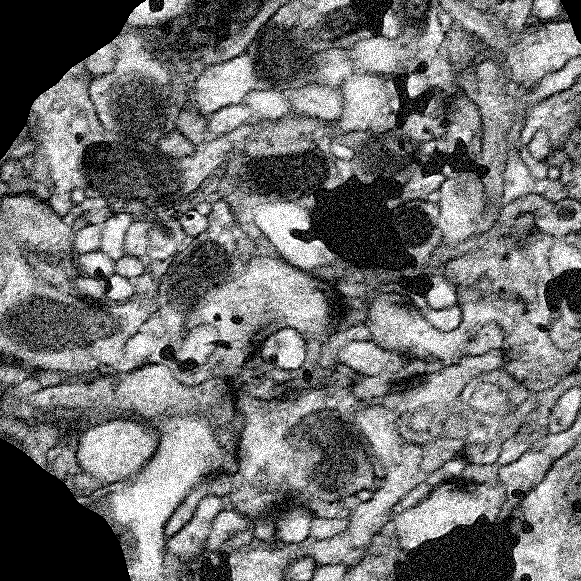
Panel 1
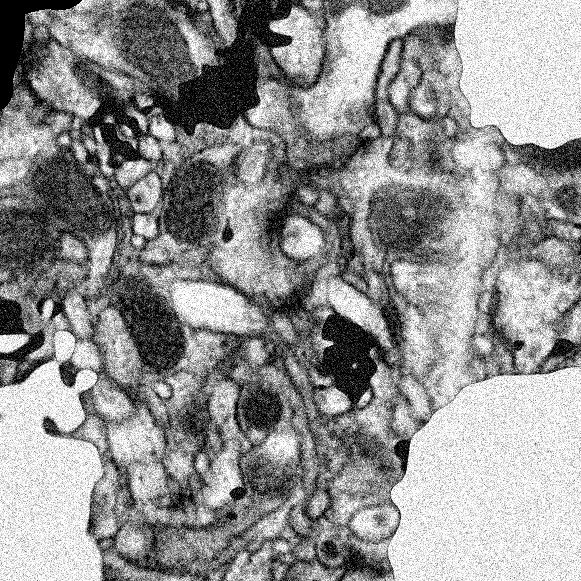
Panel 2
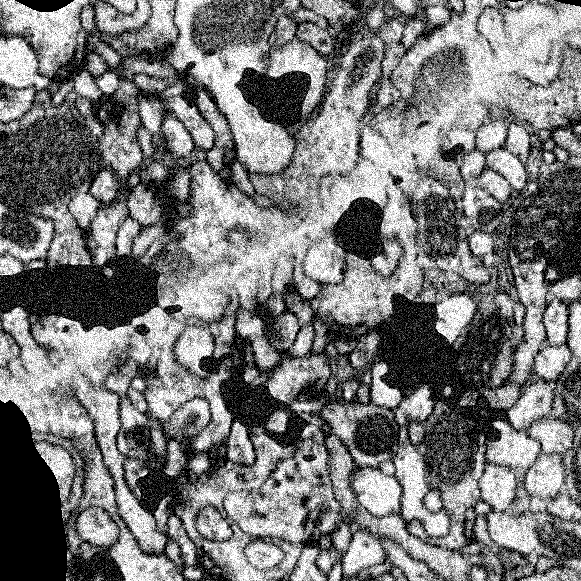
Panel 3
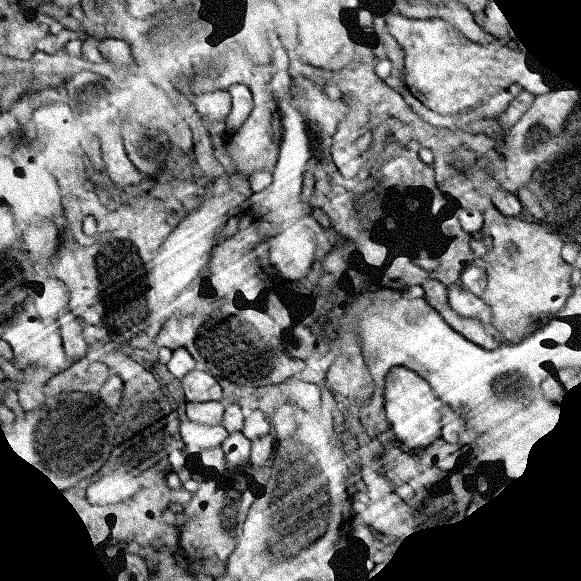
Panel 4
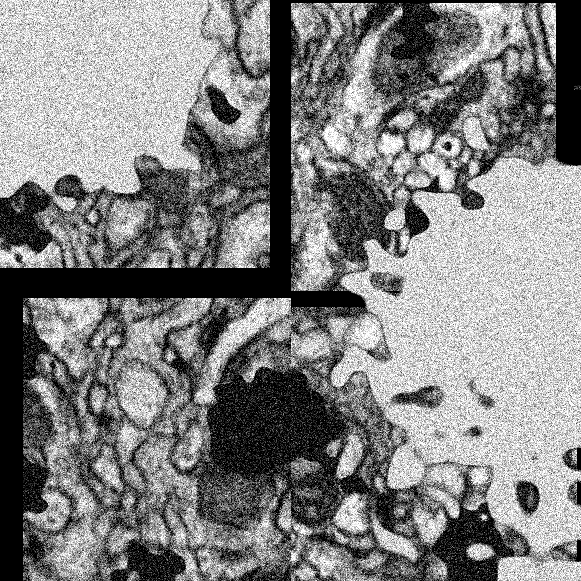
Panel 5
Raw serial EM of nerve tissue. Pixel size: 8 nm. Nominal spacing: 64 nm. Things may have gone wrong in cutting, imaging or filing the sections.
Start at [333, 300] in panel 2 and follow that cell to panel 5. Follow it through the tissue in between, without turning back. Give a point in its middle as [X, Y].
[260, 230]

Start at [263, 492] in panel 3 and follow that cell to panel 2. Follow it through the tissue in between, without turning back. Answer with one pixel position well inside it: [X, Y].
[331, 451]

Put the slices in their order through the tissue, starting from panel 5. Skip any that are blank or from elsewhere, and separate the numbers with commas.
5, 4, 2, 1, 3

